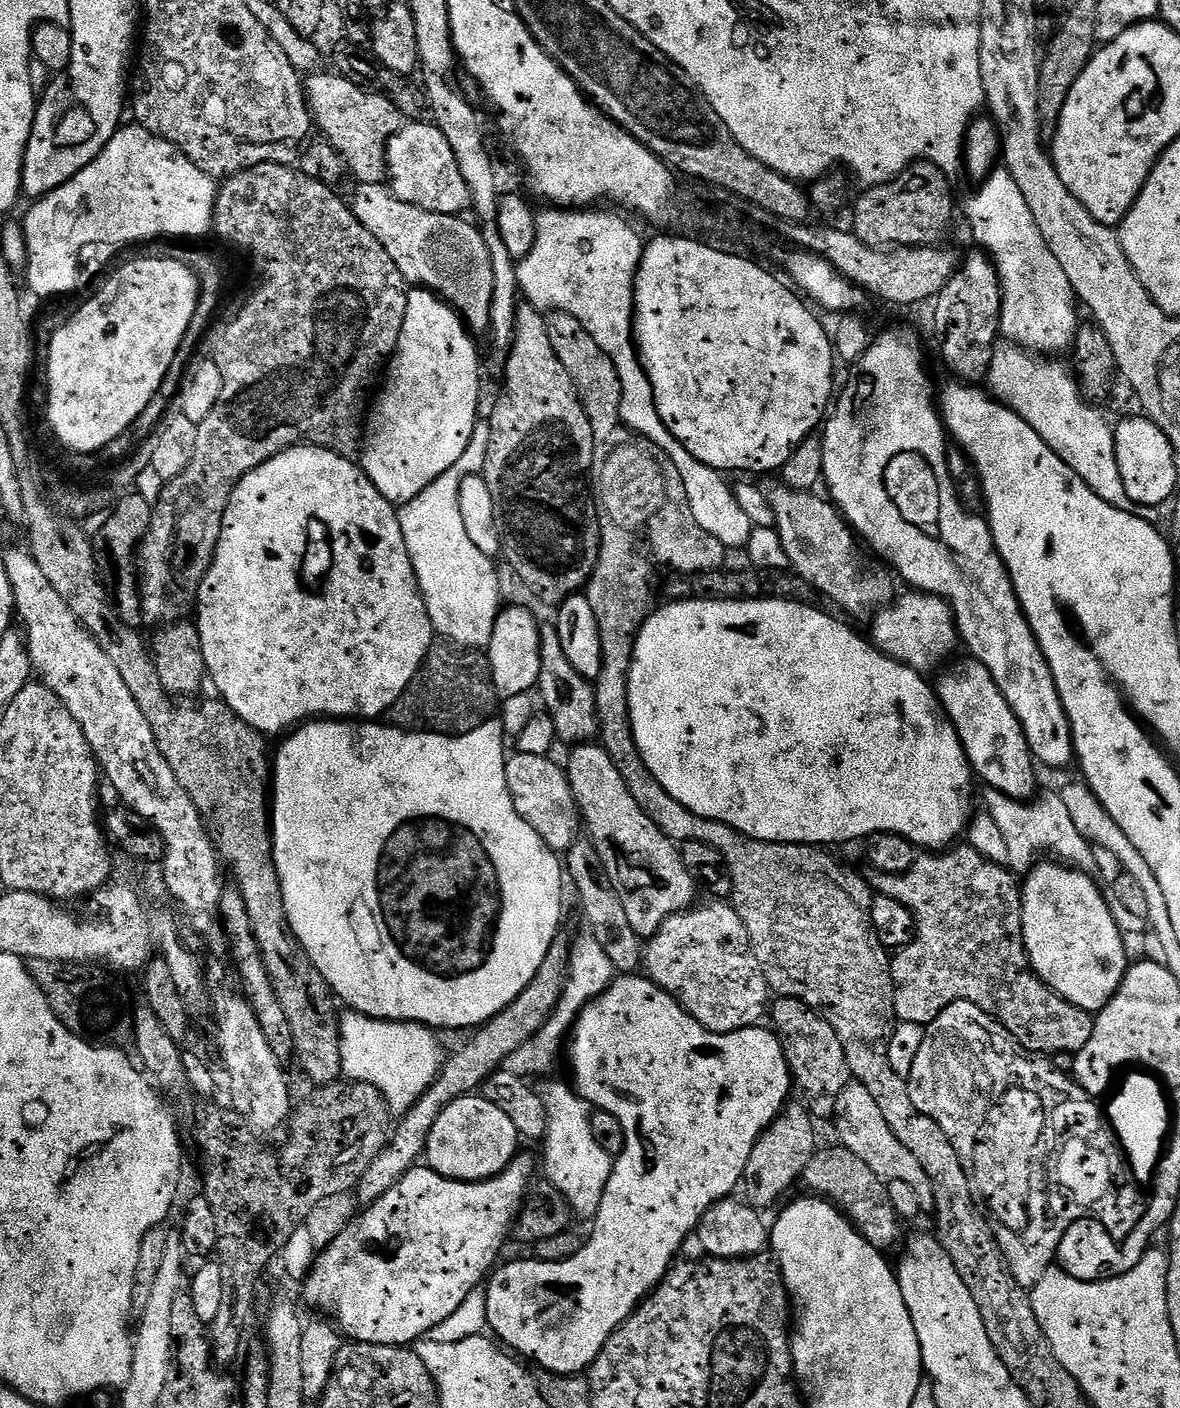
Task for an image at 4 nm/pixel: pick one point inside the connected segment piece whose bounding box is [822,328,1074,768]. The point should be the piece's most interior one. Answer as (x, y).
(885, 462)

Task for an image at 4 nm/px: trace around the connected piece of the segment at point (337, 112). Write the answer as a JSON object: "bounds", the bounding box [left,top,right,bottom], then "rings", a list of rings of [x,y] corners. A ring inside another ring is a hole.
{"bounds":[307,70,402,185],"rings":[[[317,70],[307,77],[308,110],[319,135],[332,144],[357,185],[384,184],[388,178],[388,140],[402,127],[402,117],[384,96],[360,88],[346,77]]]}

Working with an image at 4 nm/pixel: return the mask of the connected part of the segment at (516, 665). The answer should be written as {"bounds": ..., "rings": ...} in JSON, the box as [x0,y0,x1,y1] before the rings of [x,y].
{"bounds":[486,606,541,701],"rings":[[[522,606],[501,609],[486,655],[496,695],[501,701],[517,697],[518,694],[531,693],[539,685],[541,674],[540,622]]]}

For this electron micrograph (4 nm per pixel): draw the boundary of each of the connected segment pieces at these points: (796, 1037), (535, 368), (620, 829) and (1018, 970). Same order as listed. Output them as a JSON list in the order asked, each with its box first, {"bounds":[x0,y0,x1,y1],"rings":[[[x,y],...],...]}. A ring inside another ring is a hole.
[{"bounds":[770,996,850,1117],"rings":[[[782,996],[770,1004],[771,1027],[784,1051],[788,1071],[792,1074],[795,1087],[804,1091],[803,1099],[813,1117],[837,1115],[836,1100],[850,1082],[846,1050],[834,1026],[817,1009],[803,1004],[795,996]]]},{"bounds":[482,303,602,602],"rings":[[[517,303],[514,338],[508,351],[508,358],[504,361],[502,375],[504,375],[504,393],[497,398],[496,405],[492,408],[492,417],[488,420],[488,429],[486,429],[488,449],[482,473],[486,486],[490,486],[490,498],[494,498],[494,518],[500,531],[500,551],[503,559],[508,559],[509,566],[520,575],[520,580],[526,587],[533,588],[544,600],[563,602],[567,596],[577,595],[587,585],[592,578],[592,572],[596,569],[597,560],[602,556],[600,517],[594,492],[590,487],[592,463],[596,457],[596,439],[594,438],[594,430],[590,426],[590,418],[586,414],[584,404],[580,401],[580,395],[574,386],[574,378],[570,378],[566,366],[562,366],[562,362],[558,362],[558,354],[554,354],[554,345],[550,342],[545,313],[530,303]]]},{"bounds":[566,742,697,938],"rings":[[[580,742],[569,752],[572,753],[568,756],[568,764],[566,763],[568,785],[574,794],[576,810],[582,817],[587,839],[598,850],[598,858],[602,858],[606,874],[618,898],[622,898],[626,918],[630,921],[634,934],[650,938],[666,918],[675,912],[685,911],[697,899],[697,882],[690,870],[686,870],[686,862],[682,862],[679,847],[669,836],[662,834],[662,830],[658,830],[658,826],[654,826],[654,822],[650,822],[648,815],[640,809],[638,802],[634,802],[634,794],[626,790],[626,782],[622,782],[622,774],[618,774],[618,766],[614,766],[608,751],[596,742]]]},{"bounds":[870,846,1096,1058],"rings":[[[952,846],[939,854],[917,855],[914,866],[905,872],[881,872],[874,876],[870,880],[873,889],[879,895],[902,902],[902,906],[914,914],[916,923],[916,937],[891,957],[897,1021],[927,1026],[942,1014],[946,1006],[956,1000],[965,1000],[990,1014],[1026,1050],[1049,1058],[1059,1052],[1075,1054],[1083,1050],[1096,1025],[1093,1013],[1066,1002],[1066,998],[1050,990],[1050,986],[1036,977],[1024,949],[1020,909],[1022,888],[1017,877],[1005,865],[991,864],[973,848]]]}]

